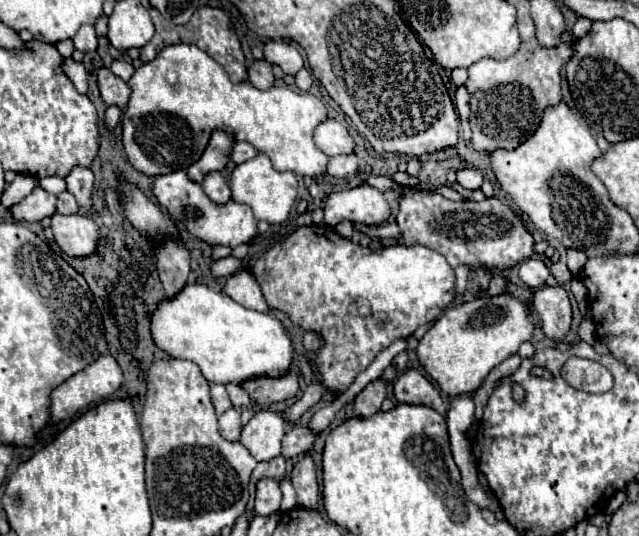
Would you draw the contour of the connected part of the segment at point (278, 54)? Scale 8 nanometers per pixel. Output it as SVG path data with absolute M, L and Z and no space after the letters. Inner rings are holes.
M269 41L263 51L265 59L273 65L279 65L287 75L295 75L304 66L301 53L289 41Z

